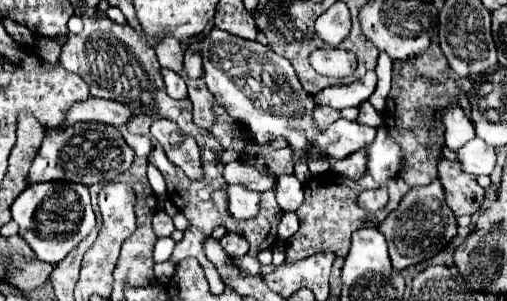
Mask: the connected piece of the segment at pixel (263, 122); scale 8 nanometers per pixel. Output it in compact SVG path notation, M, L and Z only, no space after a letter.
M212 29L210 35L196 39L204 57L204 79L208 89L214 93L216 101L240 123L244 123L256 141L272 141L284 137L294 155L294 173L300 181L308 179L308 161L312 157L328 157L330 161L344 159L358 149L372 143L376 129L338 119L338 123L328 129L316 129L312 111L316 107L312 95L302 89L292 65L276 55L268 45L258 41L248 41L230 35L222 29Z

